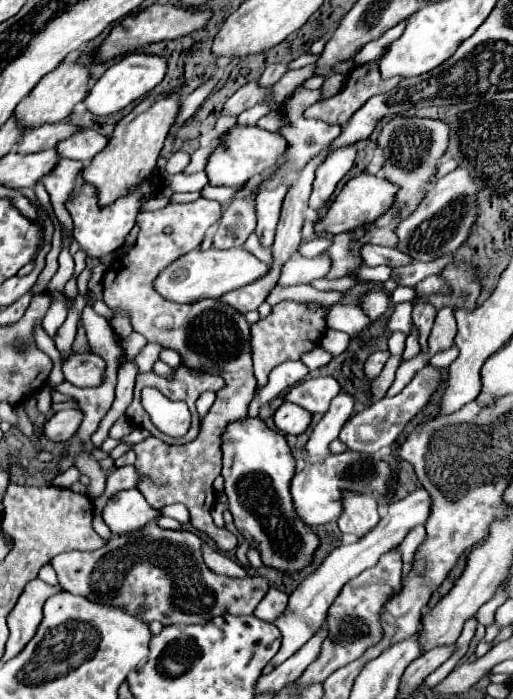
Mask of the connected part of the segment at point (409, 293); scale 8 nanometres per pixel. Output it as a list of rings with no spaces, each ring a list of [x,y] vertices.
[[[398,286],[390,297],[393,304],[412,301],[416,297],[415,289],[411,287]]]

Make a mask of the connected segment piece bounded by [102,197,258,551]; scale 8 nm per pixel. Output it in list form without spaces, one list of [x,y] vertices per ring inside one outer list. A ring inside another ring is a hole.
[[[198,199],[194,203],[184,203],[184,205],[166,205],[164,209],[158,211],[146,211],[146,213],[138,213],[138,223],[140,223],[140,233],[138,233],[138,241],[136,245],[128,251],[122,253],[112,267],[108,267],[108,271],[104,273],[102,285],[104,285],[104,303],[110,309],[120,309],[126,311],[132,317],[132,325],[134,331],[142,333],[150,343],[158,343],[164,349],[178,349],[178,353],[182,353],[182,365],[186,365],[188,369],[198,369],[204,373],[218,373],[224,379],[224,387],[216,393],[216,401],[210,409],[210,413],[206,415],[206,419],[202,421],[202,429],[200,435],[186,445],[166,445],[156,437],[150,437],[138,445],[134,445],[134,453],[136,453],[136,469],[142,475],[140,481],[140,491],[146,497],[146,501],[156,509],[156,507],[164,507],[168,503],[184,503],[190,511],[190,523],[196,531],[206,533],[208,537],[212,537],[216,541],[216,545],[222,551],[230,551],[236,549],[236,537],[228,531],[228,529],[220,529],[214,525],[212,517],[210,517],[210,509],[216,503],[216,493],[212,487],[212,481],[220,475],[222,469],[222,435],[226,431],[226,427],[232,421],[240,421],[248,417],[248,405],[256,395],[258,389],[258,381],[252,373],[252,349],[250,349],[250,323],[246,321],[246,317],[242,313],[238,313],[236,309],[230,309],[230,305],[222,305],[222,301],[218,299],[202,299],[196,303],[188,303],[188,305],[180,305],[174,301],[164,299],[156,289],[154,289],[154,279],[158,277],[158,273],[162,269],[166,269],[166,265],[174,263],[178,257],[190,253],[192,249],[198,249],[200,243],[204,241],[204,233],[210,225],[214,225],[222,215],[222,205],[208,201],[208,199]],[[164,229],[170,229],[170,235],[164,233]]]

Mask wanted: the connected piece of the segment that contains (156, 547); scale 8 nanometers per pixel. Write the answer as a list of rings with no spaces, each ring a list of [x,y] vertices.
[[[150,523],[138,531],[132,531],[122,537],[112,537],[102,549],[96,551],[68,551],[50,561],[50,565],[58,573],[58,581],[64,591],[74,595],[82,595],[88,601],[122,607],[126,613],[138,617],[140,621],[160,621],[162,625],[176,625],[176,623],[206,623],[212,617],[230,613],[230,615],[252,615],[264,593],[270,589],[264,577],[244,577],[244,579],[230,579],[224,575],[212,573],[200,553],[200,537],[192,531],[168,531]]]

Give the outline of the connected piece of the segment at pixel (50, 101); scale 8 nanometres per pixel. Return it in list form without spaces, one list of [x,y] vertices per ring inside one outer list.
[[[78,61],[74,63],[62,63],[58,69],[50,71],[34,89],[32,93],[22,99],[14,111],[14,117],[18,121],[18,125],[22,125],[22,131],[30,131],[30,129],[36,129],[44,123],[58,123],[62,119],[66,119],[74,105],[80,103],[86,95],[88,95],[88,85],[90,83],[90,75],[88,75],[88,69],[82,67]]]

